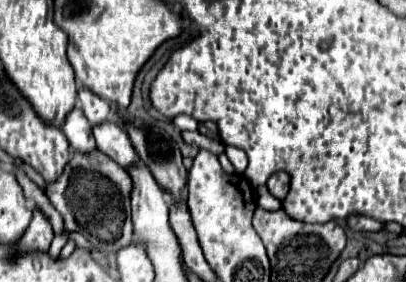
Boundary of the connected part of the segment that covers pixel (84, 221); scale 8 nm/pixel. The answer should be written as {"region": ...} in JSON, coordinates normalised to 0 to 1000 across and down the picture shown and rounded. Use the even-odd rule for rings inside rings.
{"region":[[[244,528],[224,535],[224,550],[185,550],[180,535],[175,578],[165,578],[155,621],[145,621],[135,649],[121,649],[111,677],[131,734],[150,755],[160,805],[150,833],[135,833],[121,876],[126,911],[140,911],[150,897],[160,869],[160,840],[170,840],[165,819],[190,819],[209,833],[234,876],[278,897],[328,862],[323,734],[318,734],[323,628],[303,592],[293,592],[268,550],[254,550]],[[170,599],[175,599],[175,628],[170,628]]]}

